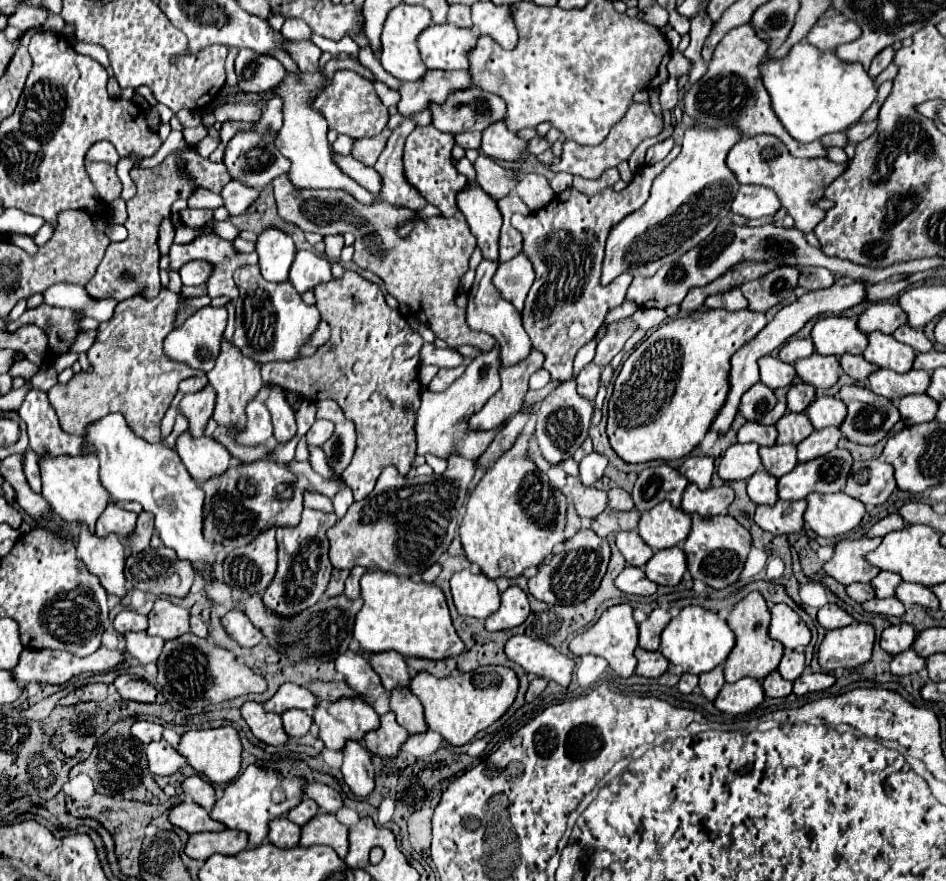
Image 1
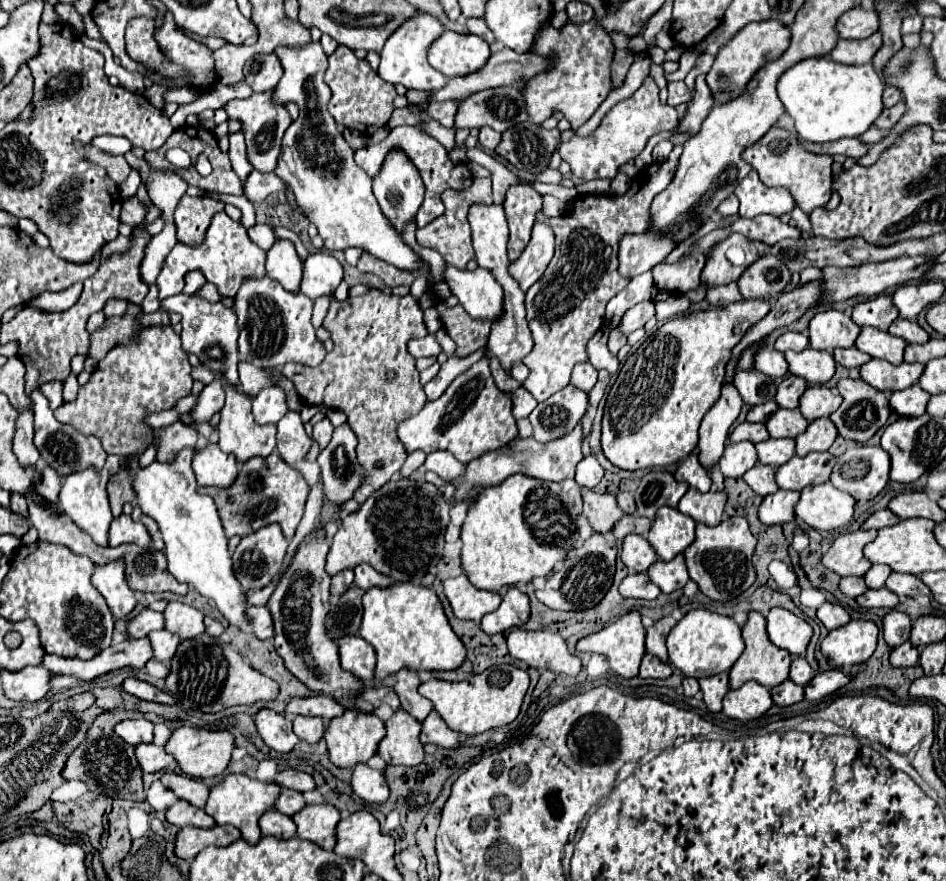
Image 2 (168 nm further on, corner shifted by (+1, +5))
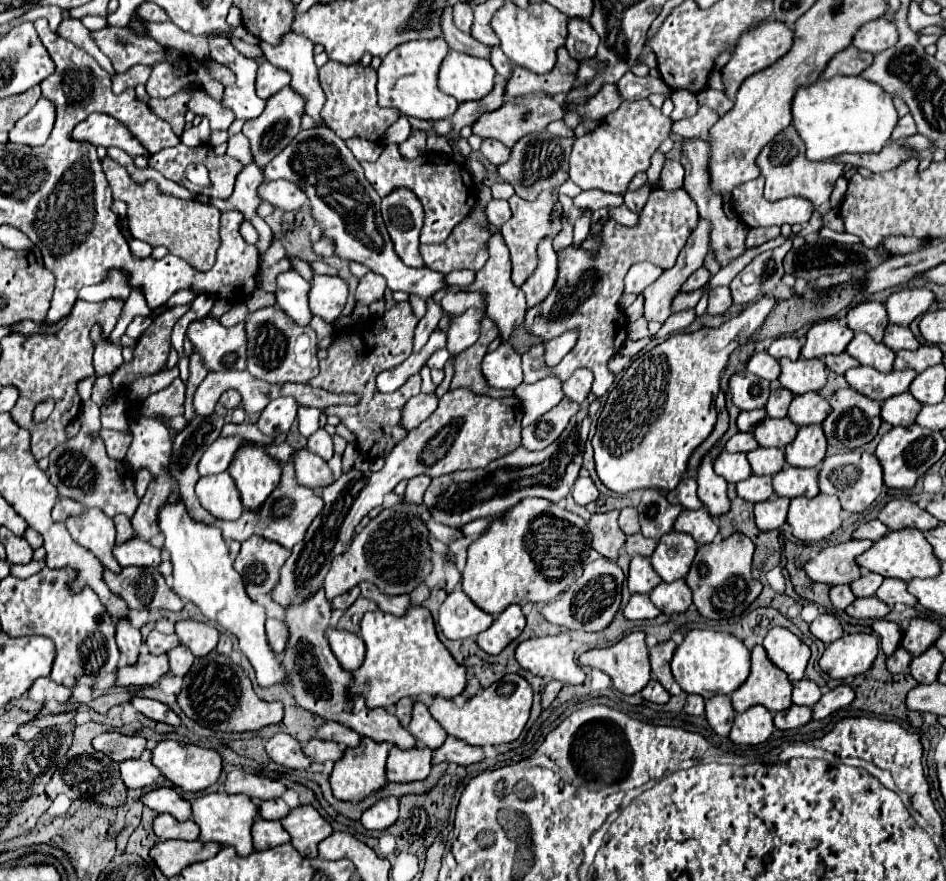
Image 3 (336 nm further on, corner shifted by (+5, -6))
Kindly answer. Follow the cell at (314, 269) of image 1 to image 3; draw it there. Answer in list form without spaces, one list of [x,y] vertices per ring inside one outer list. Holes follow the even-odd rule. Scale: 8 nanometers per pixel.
[[[315,276],[309,292],[311,312],[325,322],[333,324],[347,302],[347,284],[339,276]]]

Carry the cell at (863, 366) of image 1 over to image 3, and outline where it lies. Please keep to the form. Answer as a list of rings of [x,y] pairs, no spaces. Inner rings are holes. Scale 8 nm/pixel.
[[[841,352],[841,354],[827,354],[825,356],[825,364],[831,372],[835,374],[845,374],[849,368],[855,368],[859,366],[859,362],[855,358],[851,358],[847,352]]]

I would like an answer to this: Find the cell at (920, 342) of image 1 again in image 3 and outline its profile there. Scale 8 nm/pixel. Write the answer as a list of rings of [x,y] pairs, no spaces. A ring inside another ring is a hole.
[[[889,324],[885,328],[883,344],[887,344],[893,352],[899,352],[899,350],[917,350],[919,348],[919,342],[913,336],[913,332],[907,326],[897,326],[897,324]]]

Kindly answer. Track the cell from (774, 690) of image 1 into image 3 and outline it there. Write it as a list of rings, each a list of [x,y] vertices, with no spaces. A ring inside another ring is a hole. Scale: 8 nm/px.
[[[793,706],[789,710],[777,712],[775,714],[775,726],[779,730],[793,730],[799,726],[805,726],[811,722],[811,708],[803,708],[803,706]]]

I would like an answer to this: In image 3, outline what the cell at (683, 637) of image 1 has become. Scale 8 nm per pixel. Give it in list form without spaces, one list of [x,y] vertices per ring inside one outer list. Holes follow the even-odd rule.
[[[691,630],[685,640],[677,646],[671,662],[671,670],[675,682],[687,694],[699,694],[703,698],[711,698],[715,694],[731,694],[735,692],[751,672],[751,652],[747,646],[725,632],[713,630]]]

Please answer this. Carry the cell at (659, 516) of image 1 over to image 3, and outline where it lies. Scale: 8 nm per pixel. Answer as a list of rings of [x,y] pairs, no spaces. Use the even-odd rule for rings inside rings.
[[[669,532],[659,540],[659,546],[651,556],[651,564],[655,572],[663,578],[663,582],[675,582],[687,576],[695,552],[697,544],[691,536]]]

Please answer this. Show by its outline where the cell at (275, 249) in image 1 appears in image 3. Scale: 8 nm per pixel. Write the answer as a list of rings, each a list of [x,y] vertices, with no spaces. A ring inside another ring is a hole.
[[[295,270],[277,276],[277,306],[299,326],[307,326],[313,318],[313,312],[307,306],[309,290],[309,282],[303,280]]]

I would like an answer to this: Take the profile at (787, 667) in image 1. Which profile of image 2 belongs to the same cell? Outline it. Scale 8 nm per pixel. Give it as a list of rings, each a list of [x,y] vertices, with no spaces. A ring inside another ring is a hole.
[[[793,657],[789,679],[797,685],[803,685],[803,687],[813,679],[813,671],[811,671],[809,663],[805,661],[805,657]]]

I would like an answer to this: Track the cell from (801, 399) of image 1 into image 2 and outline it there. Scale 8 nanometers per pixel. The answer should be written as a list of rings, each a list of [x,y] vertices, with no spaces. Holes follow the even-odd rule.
[[[787,375],[777,387],[775,401],[779,403],[779,407],[795,409],[795,407],[799,407],[799,399],[805,393],[805,389],[807,389],[807,381],[803,381],[803,377]]]

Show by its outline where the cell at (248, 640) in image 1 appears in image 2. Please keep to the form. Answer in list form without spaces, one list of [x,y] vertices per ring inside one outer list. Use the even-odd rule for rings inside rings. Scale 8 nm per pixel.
[[[247,607],[247,619],[251,621],[251,629],[257,639],[273,637],[273,621],[267,607]]]

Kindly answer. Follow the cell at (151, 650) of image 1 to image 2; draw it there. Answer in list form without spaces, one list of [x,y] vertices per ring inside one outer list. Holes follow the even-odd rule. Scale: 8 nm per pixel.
[[[161,629],[161,631],[155,631],[155,633],[149,633],[149,635],[147,635],[147,639],[151,641],[153,657],[155,657],[157,661],[165,663],[165,665],[171,661],[171,657],[175,655],[175,649],[177,649],[177,645],[181,643],[181,639],[179,639],[177,635],[173,635],[173,633],[167,633],[165,629]]]

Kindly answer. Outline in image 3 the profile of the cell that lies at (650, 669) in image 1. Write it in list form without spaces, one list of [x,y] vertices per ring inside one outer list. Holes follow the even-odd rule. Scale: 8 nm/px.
[[[651,680],[647,684],[647,688],[641,690],[641,696],[653,704],[667,704],[669,702],[669,692],[657,680]]]

